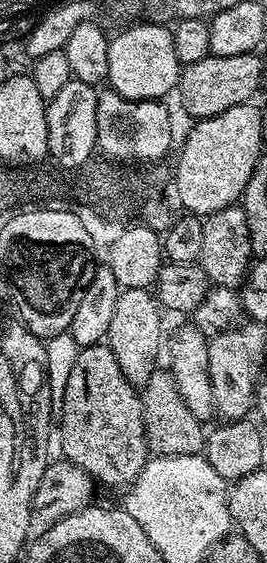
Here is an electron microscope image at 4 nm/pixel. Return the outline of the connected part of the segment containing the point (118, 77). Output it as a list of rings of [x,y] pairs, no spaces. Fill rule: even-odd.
[[[138,21],[120,28],[113,35],[111,49],[112,82],[128,95],[168,100],[175,89],[175,81],[182,69],[177,31],[172,26],[156,21]]]

